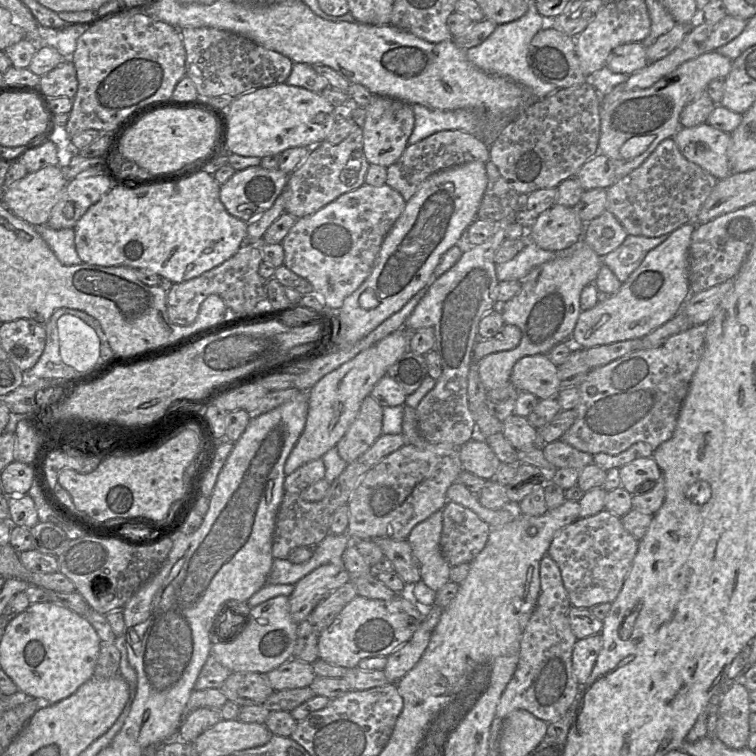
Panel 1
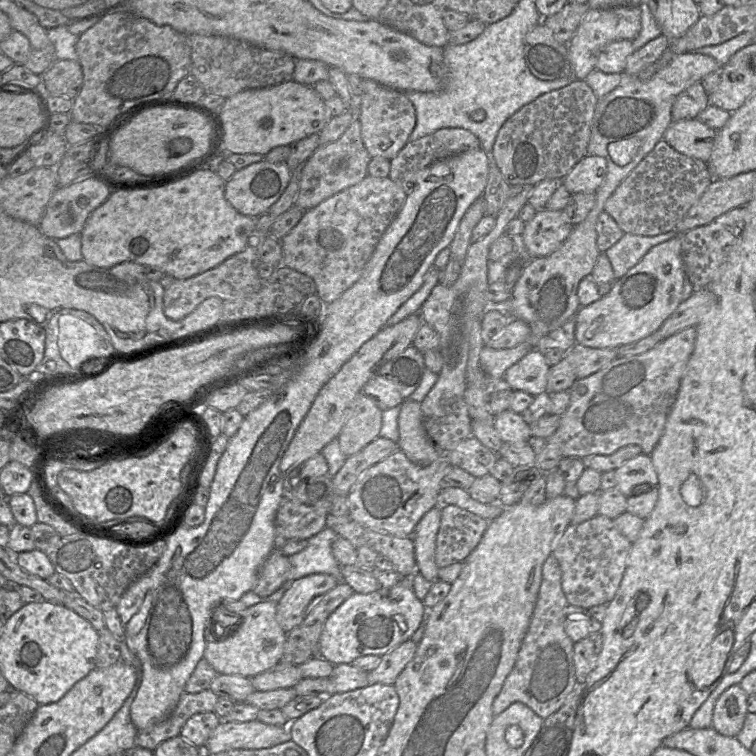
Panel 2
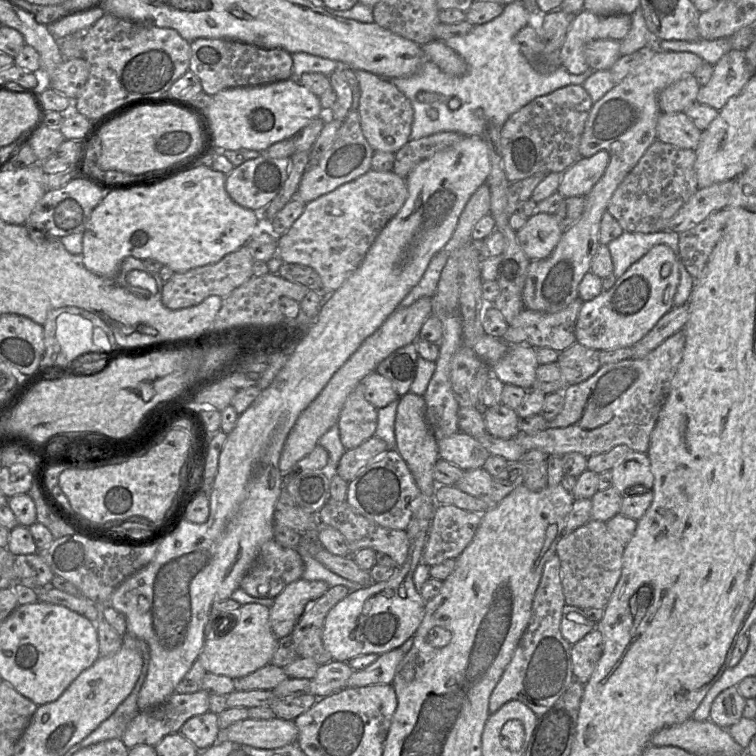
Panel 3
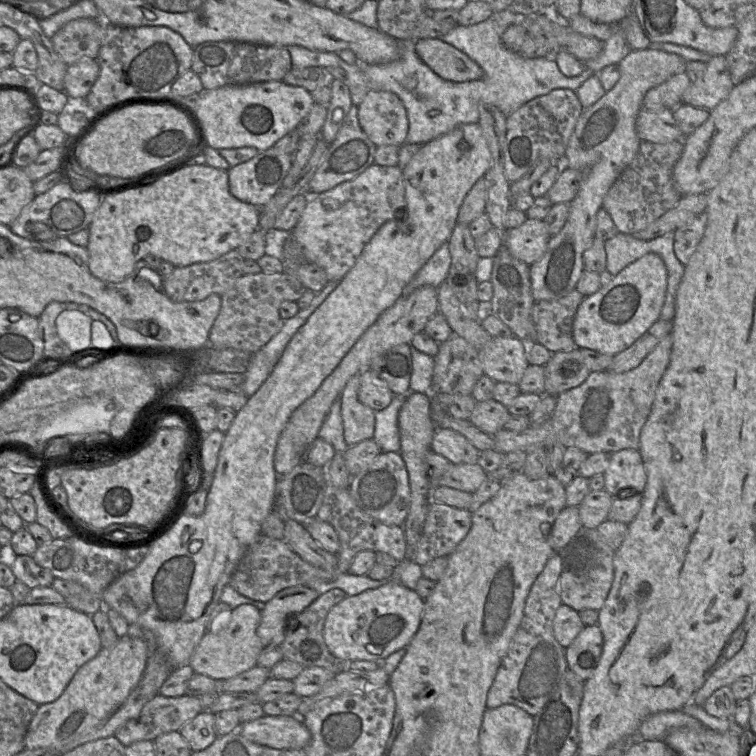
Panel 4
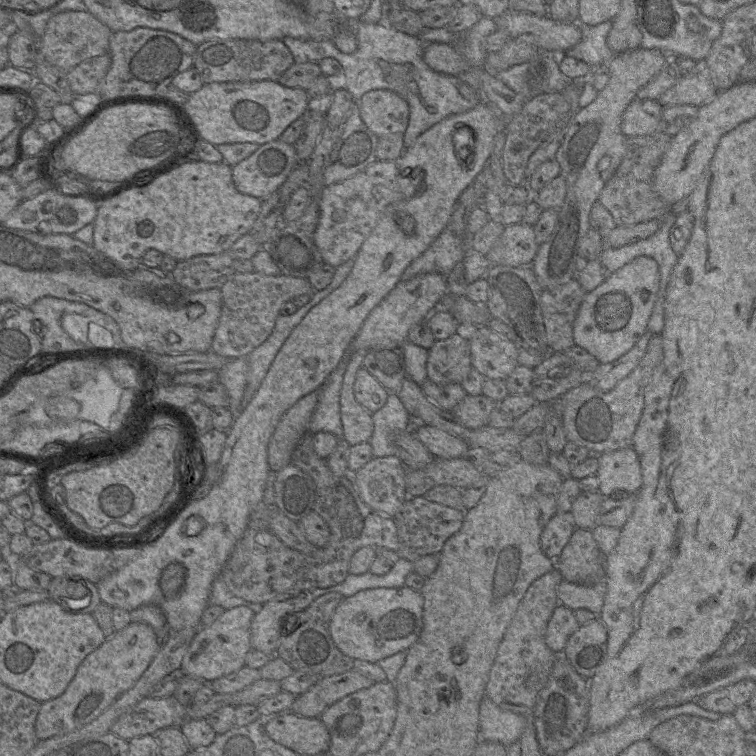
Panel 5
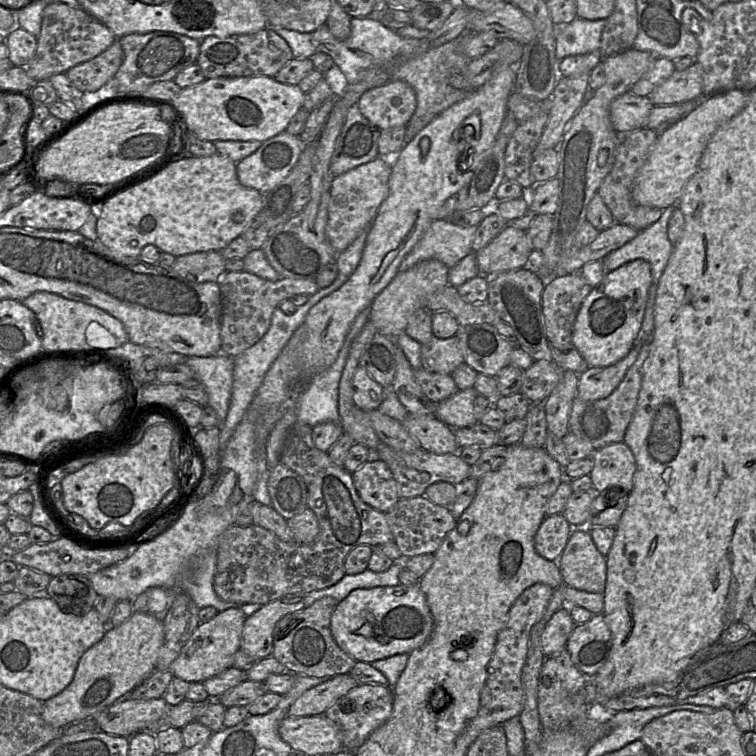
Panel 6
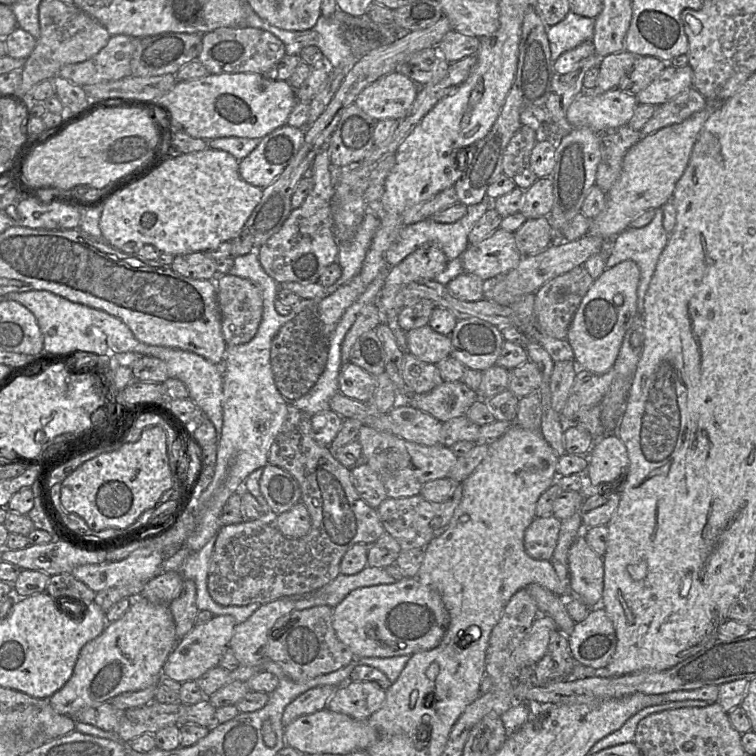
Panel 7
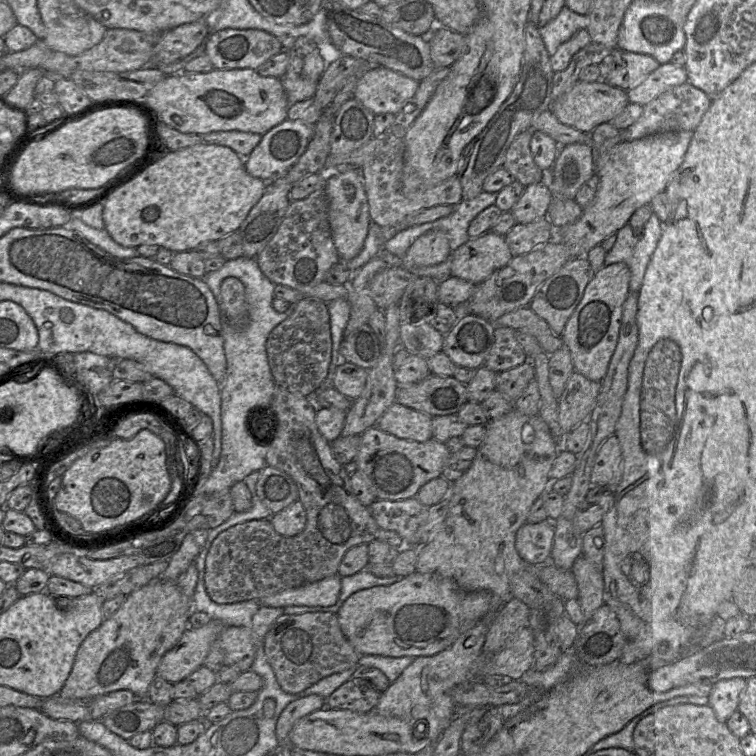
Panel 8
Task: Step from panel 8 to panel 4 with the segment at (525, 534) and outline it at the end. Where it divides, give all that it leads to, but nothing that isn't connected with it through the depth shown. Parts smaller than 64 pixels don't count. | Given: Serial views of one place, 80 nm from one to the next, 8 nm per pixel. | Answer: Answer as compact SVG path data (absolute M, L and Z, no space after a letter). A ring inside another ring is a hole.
M566 506L553 523L548 543L554 552L559 554L562 549L573 541L581 528L579 508Z

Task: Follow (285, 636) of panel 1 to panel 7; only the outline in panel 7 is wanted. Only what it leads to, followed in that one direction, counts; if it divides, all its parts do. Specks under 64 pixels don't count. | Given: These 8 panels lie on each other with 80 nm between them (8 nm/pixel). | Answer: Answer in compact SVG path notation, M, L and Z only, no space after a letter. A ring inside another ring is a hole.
M230 615L214 616L211 620L195 625L169 654L163 665L162 675L183 683L196 680L209 669L219 666L224 652L229 649L229 642L233 636L237 623Z

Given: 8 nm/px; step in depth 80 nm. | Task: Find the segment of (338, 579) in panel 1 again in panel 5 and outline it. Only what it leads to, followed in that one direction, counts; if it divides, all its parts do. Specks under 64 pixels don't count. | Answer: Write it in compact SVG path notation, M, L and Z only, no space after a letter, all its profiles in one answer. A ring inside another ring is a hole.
M308 590L289 591L279 594L263 604L250 626L252 650L275 655L281 636L281 622L285 616L305 610L314 601Z

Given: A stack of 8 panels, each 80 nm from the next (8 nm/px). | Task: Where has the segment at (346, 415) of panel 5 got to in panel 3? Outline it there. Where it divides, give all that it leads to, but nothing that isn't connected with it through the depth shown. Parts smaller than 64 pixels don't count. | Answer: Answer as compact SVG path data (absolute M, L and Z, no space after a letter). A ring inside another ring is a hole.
M359 383L347 397L338 419L340 441L346 450L351 450L375 436L377 411L364 396Z

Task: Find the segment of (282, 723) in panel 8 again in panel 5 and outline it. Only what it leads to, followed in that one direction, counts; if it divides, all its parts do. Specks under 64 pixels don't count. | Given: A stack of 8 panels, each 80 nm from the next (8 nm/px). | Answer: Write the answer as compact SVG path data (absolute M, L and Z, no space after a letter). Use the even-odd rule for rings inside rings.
M354 670L329 677L319 678L319 680L309 690L295 697L289 712L304 718L320 717L328 707L342 698L361 689L369 688L373 684L374 682L371 679Z

